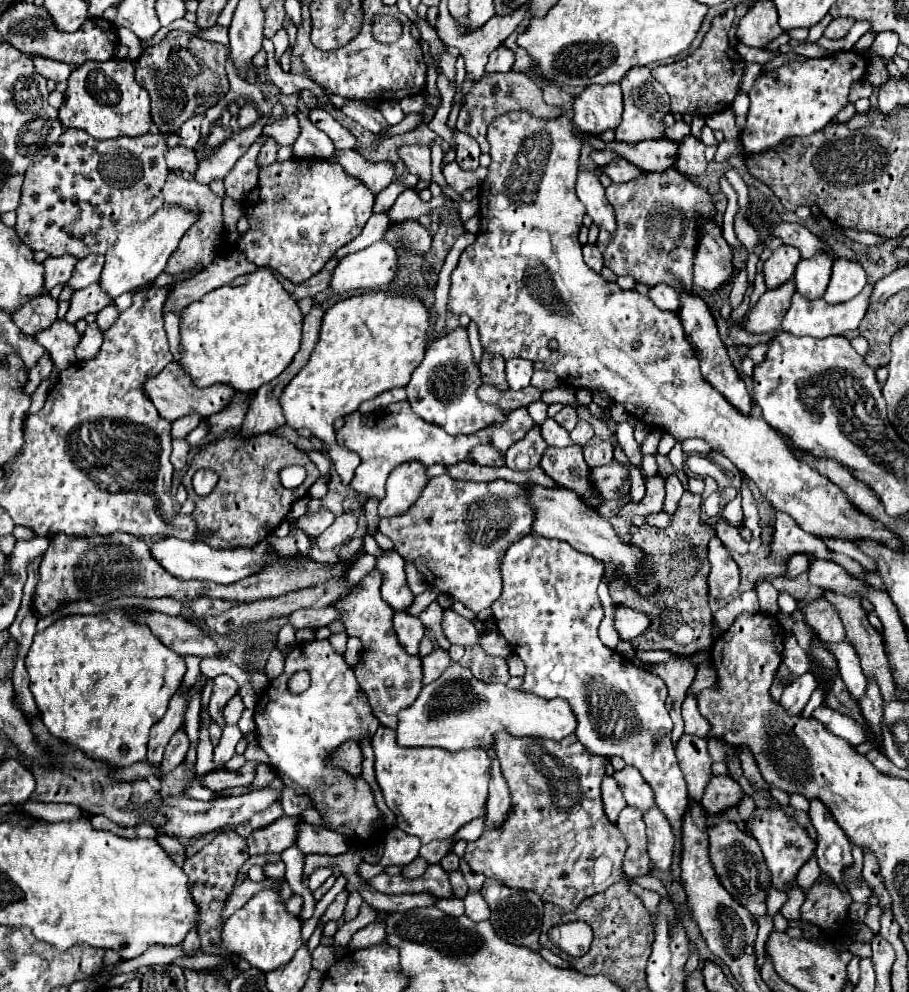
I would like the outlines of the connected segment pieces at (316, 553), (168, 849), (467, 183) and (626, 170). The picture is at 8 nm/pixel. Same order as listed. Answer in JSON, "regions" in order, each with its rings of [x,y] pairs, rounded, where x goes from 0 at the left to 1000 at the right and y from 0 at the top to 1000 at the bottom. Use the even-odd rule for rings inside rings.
{"regions":[[[[341,540],[342,545],[342,561],[348,567],[354,568],[370,568],[373,565],[373,560],[365,554],[353,555],[350,552],[345,552],[345,542]]],[[[172,843],[172,849],[180,855],[180,859],[191,867],[191,869],[196,869],[196,873],[200,873],[202,871],[202,865],[205,865],[205,859],[202,859],[202,855],[198,853],[198,849],[194,847],[194,845],[189,845],[189,843]]],[[[502,162],[493,163],[486,171],[488,179],[491,179],[491,185],[502,194],[502,196],[510,196],[515,190],[524,190],[532,183],[532,179],[537,177],[537,169],[526,169],[524,173],[515,173],[515,171],[508,171]]],[[[678,159],[671,165],[662,167],[662,173],[667,177],[671,177],[673,183],[691,183],[691,181],[697,181],[704,175],[704,171],[697,165],[689,163],[684,159]]]]}

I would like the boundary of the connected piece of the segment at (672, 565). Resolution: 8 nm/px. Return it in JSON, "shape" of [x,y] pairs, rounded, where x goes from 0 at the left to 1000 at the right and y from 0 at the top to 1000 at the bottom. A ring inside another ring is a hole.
{"shape":[[[752,496],[750,504],[746,506],[744,516],[739,518],[739,528],[730,534],[717,532],[717,530],[695,530],[693,536],[693,550],[704,552],[711,558],[711,567],[702,571],[700,583],[715,583],[724,587],[724,595],[715,601],[706,601],[702,595],[691,591],[686,587],[689,583],[675,583],[671,587],[671,601],[675,609],[686,609],[691,613],[704,615],[715,623],[715,633],[700,641],[693,649],[704,655],[739,655],[741,659],[763,659],[768,655],[777,655],[783,651],[783,641],[781,641],[781,625],[783,617],[779,613],[779,591],[777,583],[781,577],[781,567],[779,567],[779,544],[788,540],[788,534],[779,528],[772,528],[770,524],[770,500],[763,500],[759,496]],[[757,629],[763,637],[761,647],[757,649],[746,649],[741,645],[744,635]]]}

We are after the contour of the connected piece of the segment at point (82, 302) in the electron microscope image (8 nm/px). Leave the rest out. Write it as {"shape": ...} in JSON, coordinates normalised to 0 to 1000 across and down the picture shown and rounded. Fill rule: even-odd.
{"shape":[[[108,286],[97,288],[95,292],[84,292],[77,300],[77,313],[73,317],[73,325],[84,327],[95,317],[106,317],[108,313],[112,313],[119,306],[121,306],[121,300],[117,300],[117,296],[108,292]]]}

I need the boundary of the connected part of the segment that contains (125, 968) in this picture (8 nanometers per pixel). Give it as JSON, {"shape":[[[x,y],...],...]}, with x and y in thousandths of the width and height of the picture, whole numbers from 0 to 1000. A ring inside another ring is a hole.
{"shape":[[[166,954],[155,964],[145,968],[139,968],[132,972],[132,976],[128,980],[147,980],[156,974],[171,973],[171,972],[186,972],[188,969],[197,965],[205,965],[205,961],[199,954],[180,955],[180,954]]]}

